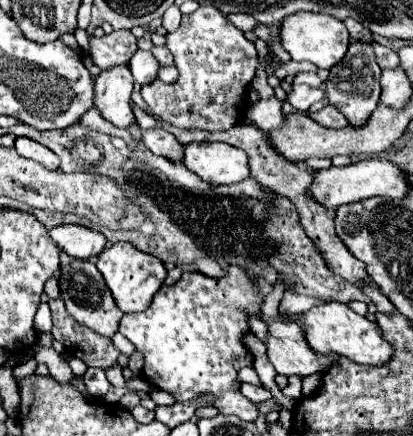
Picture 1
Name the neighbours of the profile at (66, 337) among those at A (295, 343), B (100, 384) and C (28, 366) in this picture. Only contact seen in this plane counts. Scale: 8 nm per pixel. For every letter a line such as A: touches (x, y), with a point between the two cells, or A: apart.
A: apart
B: touches (97, 366)
C: apart

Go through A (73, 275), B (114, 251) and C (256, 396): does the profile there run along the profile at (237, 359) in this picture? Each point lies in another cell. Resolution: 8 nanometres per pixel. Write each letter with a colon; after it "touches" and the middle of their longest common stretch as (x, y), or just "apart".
A: touches (119, 322)
B: touches (148, 306)
C: touches (246, 396)

